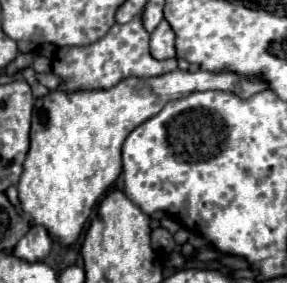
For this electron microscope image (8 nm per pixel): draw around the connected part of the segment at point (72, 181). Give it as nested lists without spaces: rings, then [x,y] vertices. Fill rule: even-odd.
[[[170,71],[156,77],[126,77],[118,85],[110,89],[78,89],[78,91],[50,91],[48,95],[36,99],[34,113],[32,113],[32,131],[30,131],[30,151],[24,161],[24,173],[18,183],[18,193],[22,201],[22,209],[32,217],[34,225],[44,225],[50,235],[58,237],[62,245],[72,245],[86,219],[90,217],[94,205],[100,197],[114,185],[122,171],[122,143],[130,131],[134,131],[140,123],[154,117],[162,111],[168,101],[178,97],[186,97],[194,91],[208,91],[208,89],[222,89],[230,91],[242,99],[252,97],[258,91],[268,89],[268,83],[260,77],[248,79],[232,71]]]

